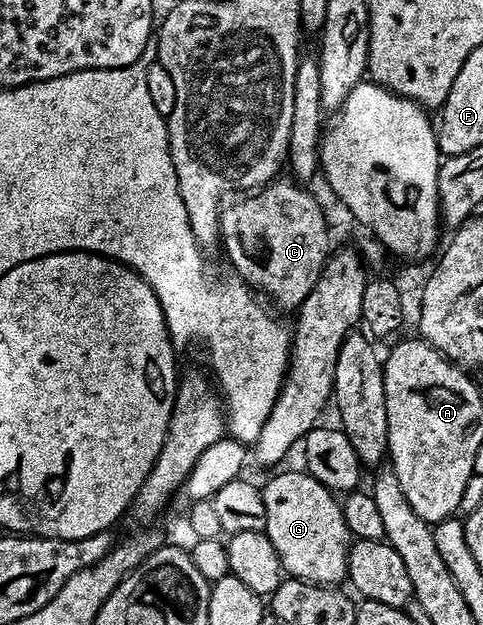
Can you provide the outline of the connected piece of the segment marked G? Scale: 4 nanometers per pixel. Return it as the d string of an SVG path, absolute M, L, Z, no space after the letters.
M302 469L299 470L287 470L284 474L275 474L267 483L262 483L267 517L266 536L273 544L273 548L277 548L277 556L281 560L284 571L290 577L320 584L339 584L339 581L342 583L349 569L353 535L345 524L340 499L326 486L322 486L311 474Z

